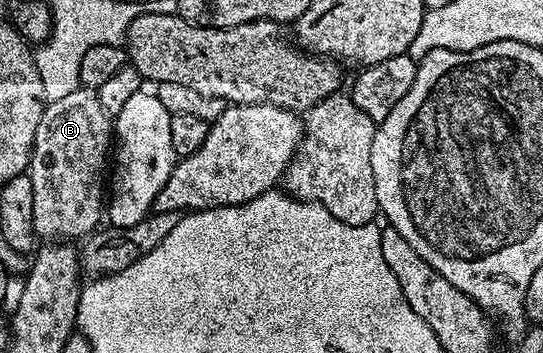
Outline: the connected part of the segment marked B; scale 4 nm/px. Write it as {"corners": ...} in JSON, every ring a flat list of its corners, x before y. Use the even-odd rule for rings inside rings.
{"corners":[[81,86,74,94,45,103,42,122,38,122,38,134,34,136,32,162,26,173,30,186,34,186,34,230,41,241,76,242,76,239,91,236,101,227,106,212,106,169,113,148,114,120,95,91]]}

